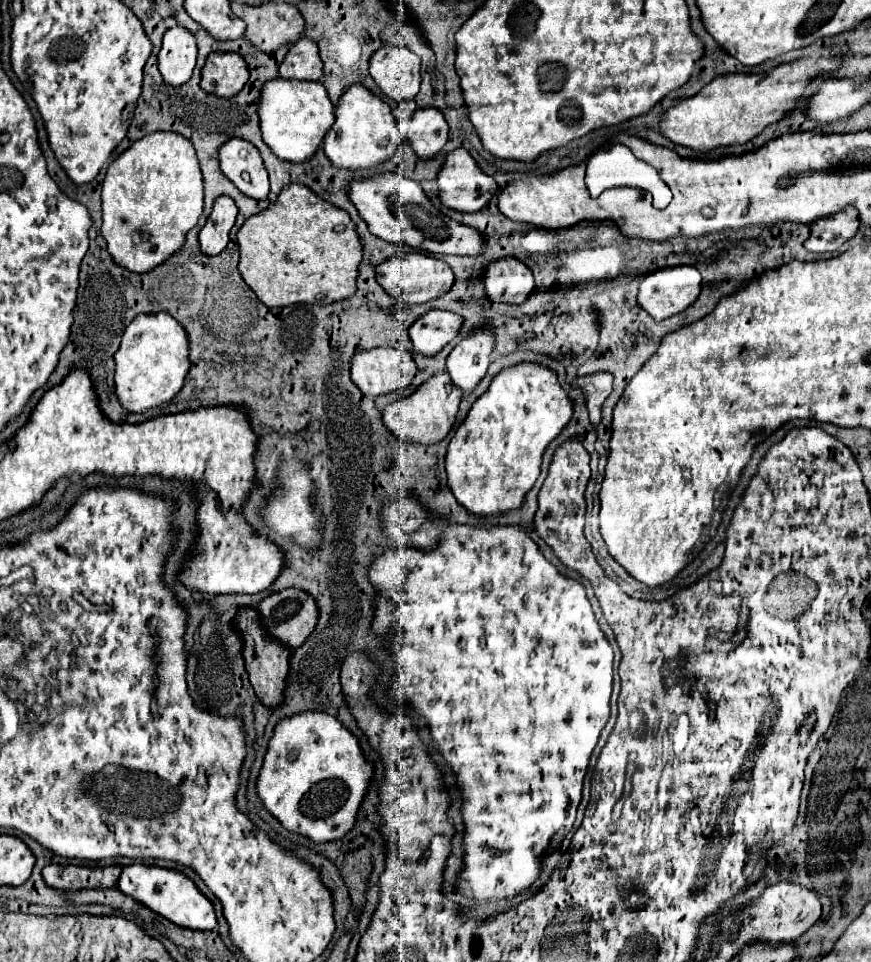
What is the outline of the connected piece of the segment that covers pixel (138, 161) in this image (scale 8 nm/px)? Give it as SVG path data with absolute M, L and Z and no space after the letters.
M153 133L135 141L107 169L103 225L109 255L133 273L149 273L177 253L203 213L203 177L195 149L179 133Z

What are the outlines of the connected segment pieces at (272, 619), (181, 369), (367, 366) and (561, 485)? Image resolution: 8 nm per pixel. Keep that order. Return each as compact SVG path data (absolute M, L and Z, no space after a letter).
M291 587L269 595L259 603L265 631L281 643L297 649L317 625L317 605L303 589Z
M169 313L139 315L125 329L119 351L115 353L115 391L129 413L143 413L151 407L169 403L185 385L191 367L189 337L179 321Z
M377 347L353 357L351 379L367 397L407 389L417 375L417 365L407 349Z
M579 441L563 443L549 467L549 475L539 491L539 511L535 515L535 529L539 537L553 549L553 553L569 567L569 547L583 541L585 525L585 487L589 481L589 453Z

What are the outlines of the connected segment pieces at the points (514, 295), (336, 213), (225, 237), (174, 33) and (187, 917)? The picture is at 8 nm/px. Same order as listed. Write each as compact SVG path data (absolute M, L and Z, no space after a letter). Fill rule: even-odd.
M507 255L507 257L499 257L491 261L485 267L483 283L485 283L485 295L489 301L521 305L531 295L534 277L531 270L525 267L517 257Z
M293 183L285 187L269 209L243 223L237 241L241 251L239 271L267 307L293 303L329 305L357 291L355 283L363 247L355 225L345 211L317 197L305 185ZM319 293L323 293L323 299Z
M221 195L215 199L213 211L199 233L199 243L205 255L219 255L229 243L229 231L235 225L237 205L231 197Z
M171 25L163 35L163 45L159 51L159 71L165 83L179 87L189 81L197 61L197 43L193 33L185 31L181 25Z
M129 865L129 867L123 867L117 887L125 895L133 897L135 901L149 907L153 913L169 919L171 923L175 923L179 927L207 931L207 929L215 929L215 925L217 925L217 917L215 917L215 909L213 909L211 901L195 887L195 883L189 877L185 877L179 871L165 869L165 867Z

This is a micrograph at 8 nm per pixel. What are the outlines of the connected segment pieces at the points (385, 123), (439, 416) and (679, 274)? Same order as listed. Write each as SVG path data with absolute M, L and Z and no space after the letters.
M349 85L349 91L341 95L333 109L335 121L323 141L323 151L335 167L341 169L369 169L385 159L389 159L401 145L403 135L397 129L391 107L377 95L367 91L363 85Z
M443 371L443 373L433 375L429 381L425 381L415 393L391 403L383 411L383 425L399 441L421 443L421 445L439 443L453 429L453 423L455 423L455 417L459 411L459 401L461 401L461 391L457 387L453 387L449 373Z
M679 265L647 273L639 283L639 305L655 321L663 321L685 311L699 297L701 273L691 265Z

